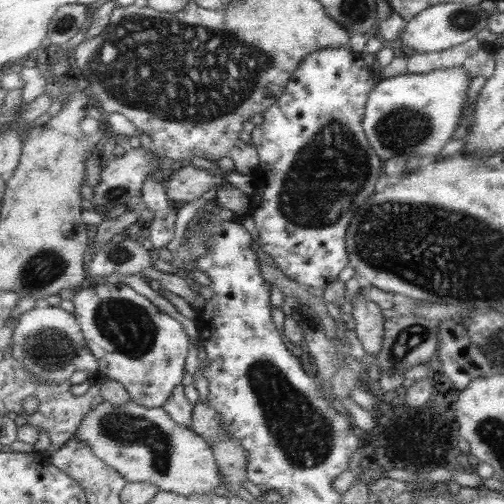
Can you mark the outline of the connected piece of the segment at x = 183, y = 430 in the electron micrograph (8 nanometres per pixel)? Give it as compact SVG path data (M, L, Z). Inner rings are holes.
M103 400L85 416L75 437L87 441L97 458L123 473L128 482L155 483L161 491L182 496L214 494L219 488L226 491L211 444L190 427L176 423L164 407L147 408L133 400L115 406Z

